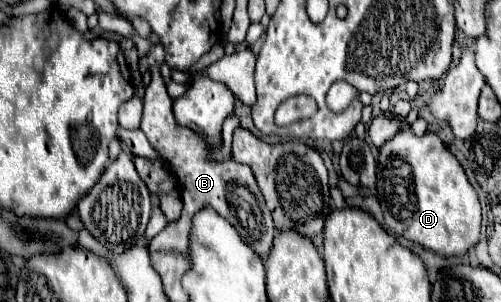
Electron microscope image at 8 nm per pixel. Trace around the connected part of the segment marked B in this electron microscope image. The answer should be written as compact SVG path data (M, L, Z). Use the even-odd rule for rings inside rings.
M151 68L150 85L146 85L146 93L144 93L144 117L142 117L142 125L140 129L144 131L144 135L148 137L148 141L152 143L152 147L160 149L160 157L174 167L174 171L178 173L178 189L182 191L182 215L178 221L168 223L164 231L160 231L156 235L156 239L152 239L150 249L152 251L164 251L166 247L176 249L180 253L190 251L190 229L192 229L192 215L198 213L200 209L212 207L220 217L224 217L236 231L238 235L254 249L254 253L262 259L266 259L268 251L272 249L274 243L274 235L278 233L270 211L266 207L266 201L256 185L256 179L252 177L252 169L248 169L248 165L240 165L236 161L232 161L232 157L228 157L226 161L206 161L206 149L208 143L202 137L196 137L196 133L192 133L190 129L182 129L174 117L172 117L172 99L166 93L164 87L164 79L160 77L158 69Z

